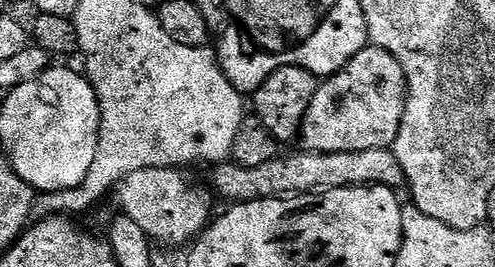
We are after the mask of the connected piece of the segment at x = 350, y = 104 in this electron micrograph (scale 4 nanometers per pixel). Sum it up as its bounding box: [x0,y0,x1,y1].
[299,46,407,154]

